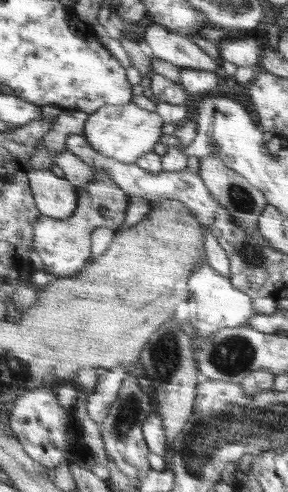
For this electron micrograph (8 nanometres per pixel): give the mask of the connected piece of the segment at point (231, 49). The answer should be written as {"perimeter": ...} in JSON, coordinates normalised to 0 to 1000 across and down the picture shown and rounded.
{"perimeter":[[[781,77],[757,93],[764,124],[799,124],[819,134],[892,134],[906,124],[906,100],[885,77]]]}

